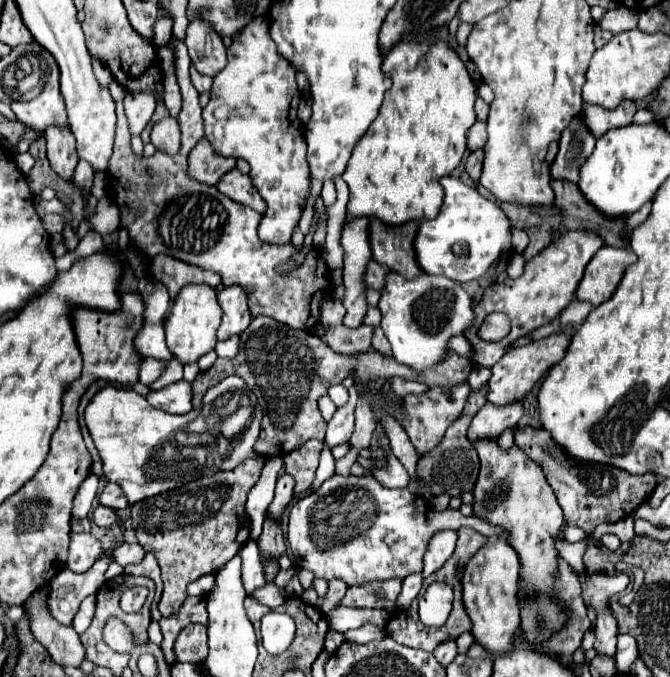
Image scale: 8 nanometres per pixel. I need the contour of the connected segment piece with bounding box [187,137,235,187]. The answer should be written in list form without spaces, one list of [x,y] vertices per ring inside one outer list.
[[[203,137],[189,153],[189,175],[205,185],[215,187],[219,179],[235,167],[233,157],[221,157],[213,151],[211,143]]]

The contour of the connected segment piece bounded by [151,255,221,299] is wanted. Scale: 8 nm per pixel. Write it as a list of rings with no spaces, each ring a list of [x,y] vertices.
[[[155,255],[151,263],[151,277],[161,281],[167,289],[171,299],[179,293],[179,289],[187,283],[207,283],[211,287],[217,287],[221,283],[217,273],[211,273],[207,269],[199,269],[195,265],[187,265],[185,261],[171,259],[167,255]]]

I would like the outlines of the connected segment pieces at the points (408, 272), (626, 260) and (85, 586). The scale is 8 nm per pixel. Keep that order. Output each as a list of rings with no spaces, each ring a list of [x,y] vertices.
[[[371,219],[369,239],[373,259],[381,265],[387,265],[391,271],[403,275],[405,279],[415,279],[421,275],[423,269],[419,269],[413,247],[417,229],[417,221],[409,221],[401,227],[389,227],[379,219]]]
[[[609,245],[601,247],[585,269],[585,275],[577,287],[577,299],[589,301],[593,307],[601,305],[619,285],[623,271],[635,261],[637,257],[631,249],[615,249]]]
[[[107,549],[107,553],[83,575],[75,575],[69,569],[61,569],[53,579],[51,579],[51,595],[49,595],[49,611],[53,615],[53,619],[57,619],[63,625],[71,625],[81,601],[91,595],[97,593],[101,589],[101,585],[105,583],[105,569],[111,561],[111,549]]]

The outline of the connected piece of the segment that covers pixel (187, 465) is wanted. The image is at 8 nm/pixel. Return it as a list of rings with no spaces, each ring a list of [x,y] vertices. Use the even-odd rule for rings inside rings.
[[[235,375],[211,387],[203,397],[203,407],[193,409],[187,415],[169,415],[169,413],[157,411],[145,401],[145,397],[137,395],[133,389],[117,389],[111,385],[103,387],[85,409],[85,423],[101,455],[103,475],[107,481],[121,485],[121,489],[125,491],[129,499],[129,505],[141,499],[165,493],[169,489],[175,489],[199,477],[205,477],[217,471],[235,469],[243,461],[251,459],[255,453],[253,451],[255,441],[259,437],[261,417],[263,417],[263,411],[261,411],[261,405],[257,403],[255,393],[247,389],[247,383],[241,377],[235,377]]]

